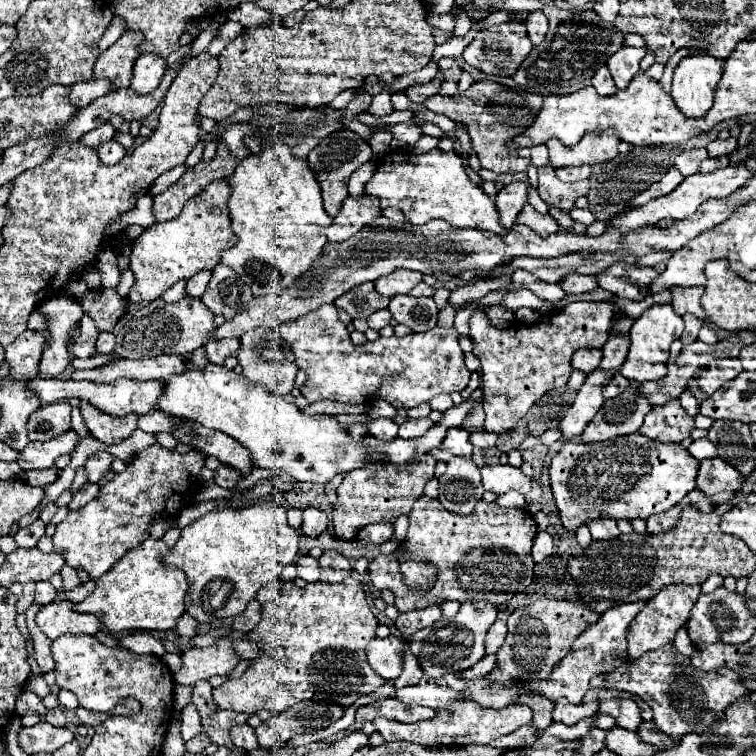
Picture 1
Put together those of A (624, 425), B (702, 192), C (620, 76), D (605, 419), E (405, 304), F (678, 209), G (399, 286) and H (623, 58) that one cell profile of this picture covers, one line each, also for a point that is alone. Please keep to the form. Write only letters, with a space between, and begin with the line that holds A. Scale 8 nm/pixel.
A D
B F
C H
E
G

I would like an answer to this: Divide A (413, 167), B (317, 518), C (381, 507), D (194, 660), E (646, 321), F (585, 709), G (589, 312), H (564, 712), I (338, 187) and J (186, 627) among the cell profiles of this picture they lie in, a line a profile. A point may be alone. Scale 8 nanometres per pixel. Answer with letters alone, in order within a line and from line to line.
A
B
C
D
E
F H
G
I
J

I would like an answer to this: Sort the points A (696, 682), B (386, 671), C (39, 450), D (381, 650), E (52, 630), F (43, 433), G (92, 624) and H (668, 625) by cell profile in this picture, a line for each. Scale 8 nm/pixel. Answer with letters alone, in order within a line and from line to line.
A
B D
C
E G
F
H

